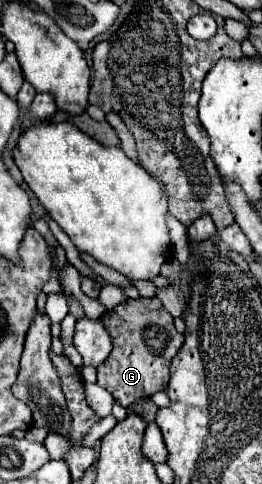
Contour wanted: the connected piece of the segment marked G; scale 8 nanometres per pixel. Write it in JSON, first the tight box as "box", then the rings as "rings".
{"box":[97,300,185,408],"rings":[[[127,300],[125,304],[119,304],[113,310],[105,312],[101,316],[101,322],[111,336],[113,350],[97,370],[97,384],[109,390],[123,408],[165,390],[171,374],[171,360],[181,350],[185,336],[175,330],[173,316],[163,308],[161,300]]]}

